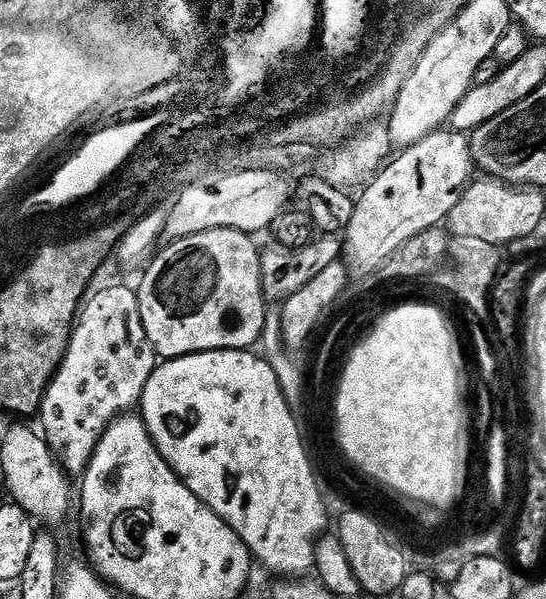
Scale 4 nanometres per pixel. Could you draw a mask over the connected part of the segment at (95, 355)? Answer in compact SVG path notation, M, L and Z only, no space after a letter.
M131 286L106 287L103 291L96 291L83 302L79 310L74 332L70 334L70 344L53 381L48 385L40 412L41 434L62 466L74 477L81 476L90 466L90 458L96 453L104 433L115 419L119 415L133 412L141 404L148 377L152 377L160 362L160 356L148 341L148 333L140 317L137 290Z

